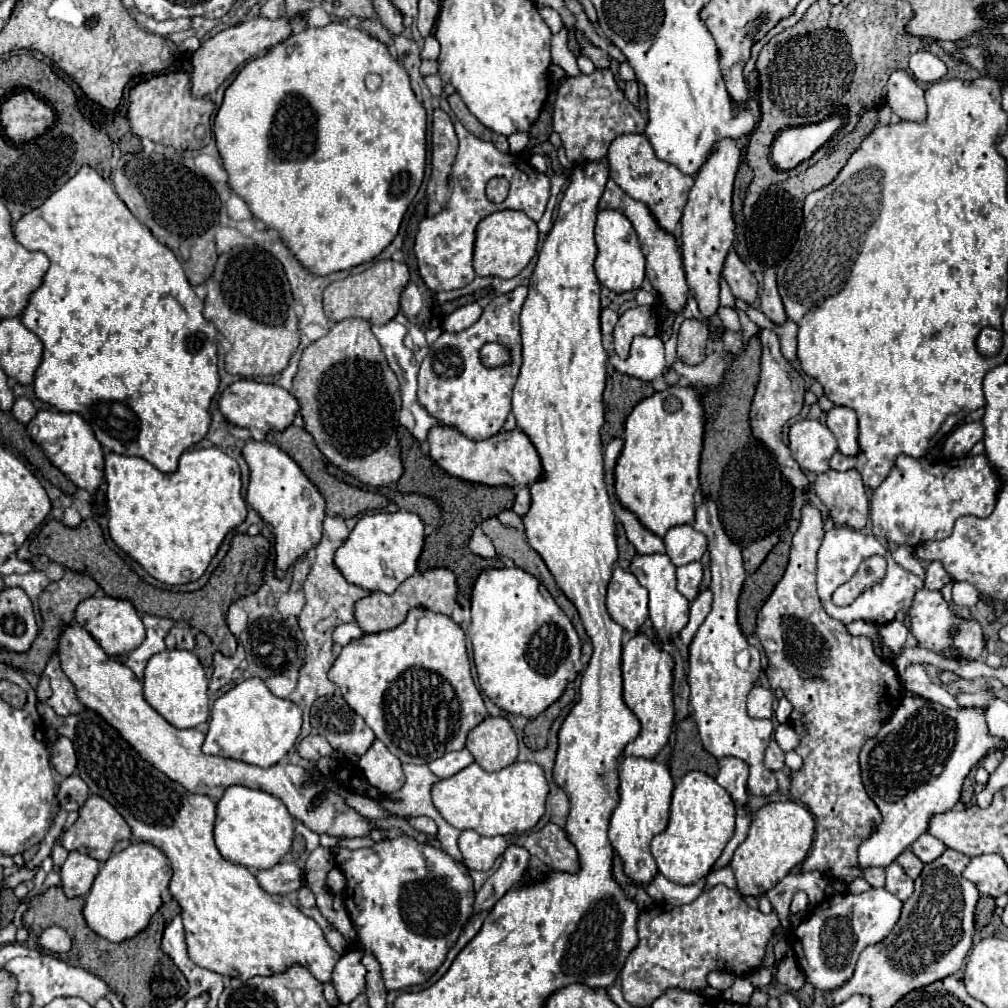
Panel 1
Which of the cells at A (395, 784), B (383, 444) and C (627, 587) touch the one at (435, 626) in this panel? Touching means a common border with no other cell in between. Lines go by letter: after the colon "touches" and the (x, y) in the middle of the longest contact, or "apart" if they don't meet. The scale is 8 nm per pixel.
A: touches (390, 750)
B: apart
C: apart

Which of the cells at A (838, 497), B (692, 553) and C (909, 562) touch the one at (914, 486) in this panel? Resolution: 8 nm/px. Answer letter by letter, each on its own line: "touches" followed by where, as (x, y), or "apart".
A: touches (868, 509)
B: apart
C: touches (906, 545)

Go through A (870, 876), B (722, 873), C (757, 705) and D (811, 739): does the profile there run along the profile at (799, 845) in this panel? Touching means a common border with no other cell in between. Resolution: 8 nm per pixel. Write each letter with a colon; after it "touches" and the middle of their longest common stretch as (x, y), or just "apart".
A: apart
B: touches (733, 875)
C: apart
D: touches (814, 825)

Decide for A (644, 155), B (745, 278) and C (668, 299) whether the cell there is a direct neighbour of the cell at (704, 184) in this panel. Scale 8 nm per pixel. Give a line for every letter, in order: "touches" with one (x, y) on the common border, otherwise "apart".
A: touches (685, 205)
B: touches (723, 261)
C: touches (682, 265)

